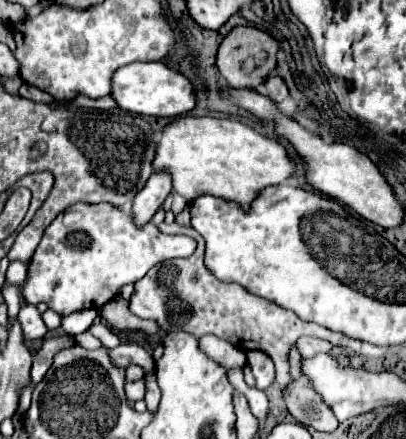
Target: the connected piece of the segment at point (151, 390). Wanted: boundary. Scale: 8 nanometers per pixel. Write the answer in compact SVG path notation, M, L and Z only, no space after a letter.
M150 372L150 374L146 374L144 380L146 380L146 396L144 396L146 406L148 406L150 412L156 412L158 402L160 402L160 388L158 388L158 382L156 382L156 374Z

